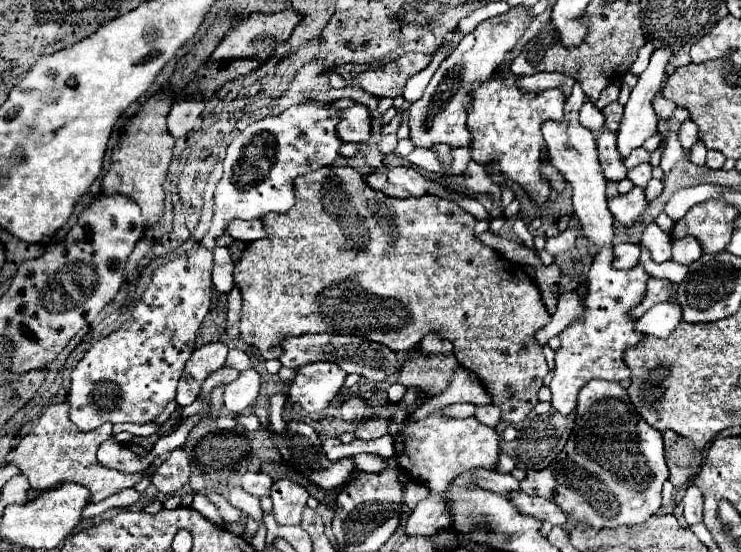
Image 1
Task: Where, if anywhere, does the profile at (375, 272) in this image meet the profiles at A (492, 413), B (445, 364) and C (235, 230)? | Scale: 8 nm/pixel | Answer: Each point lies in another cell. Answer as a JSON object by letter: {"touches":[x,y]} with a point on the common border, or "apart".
{"A":{"touches":[499,410]},"B":{"touches":[458,360]},"C":{"touches":[260,238]}}

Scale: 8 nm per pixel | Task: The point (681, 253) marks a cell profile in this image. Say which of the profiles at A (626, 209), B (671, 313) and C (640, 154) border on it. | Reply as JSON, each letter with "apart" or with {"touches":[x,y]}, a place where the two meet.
{"A":"apart","B":"apart","C":"apart"}

